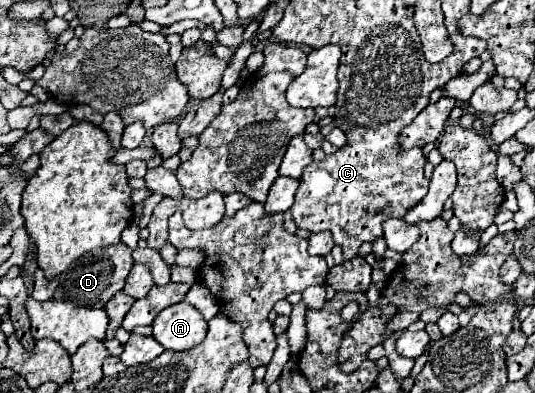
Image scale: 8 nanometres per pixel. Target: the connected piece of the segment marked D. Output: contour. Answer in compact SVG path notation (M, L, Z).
M115 244L115 246L105 246L105 248L95 248L89 254L83 254L79 260L75 260L69 270L65 270L59 276L59 288L55 292L55 300L69 300L77 306L97 306L103 308L115 292L123 290L125 278L133 266L131 258L131 248L125 244Z

